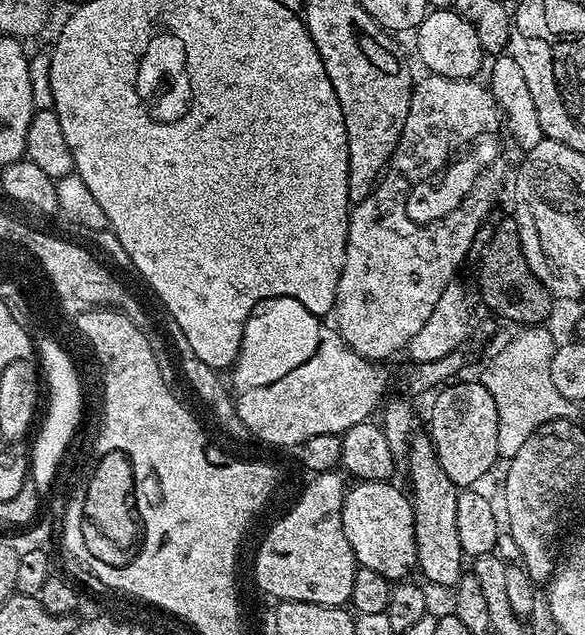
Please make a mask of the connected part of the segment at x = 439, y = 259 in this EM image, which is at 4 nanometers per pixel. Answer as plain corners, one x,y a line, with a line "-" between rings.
383,172
370,196
350,209
344,270
340,274
334,299
333,315
338,316
336,329
339,335
355,354
371,362
389,361
389,356
407,347
411,338
431,317
444,288
456,280
458,264
465,262
466,255
476,244
472,238
446,242
442,246
434,246
432,242
426,244
426,238
420,240
420,236
416,240
416,227
412,226
417,224
410,224
410,220
402,216
402,192
394,192
394,200
386,200
386,188
390,188
390,184
402,184
402,176
398,176
398,172

